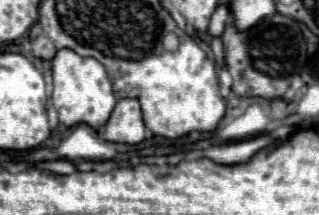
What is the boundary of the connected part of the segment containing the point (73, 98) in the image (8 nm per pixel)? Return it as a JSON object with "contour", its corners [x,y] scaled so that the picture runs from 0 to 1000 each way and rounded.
{"contour":[[[185,233],[166,270],[166,428],[160,484],[185,530],[185,567],[210,595],[241,577],[279,577],[285,595],[323,595],[367,484],[348,409],[348,372],[323,307],[298,270],[260,270],[229,233]]]}

